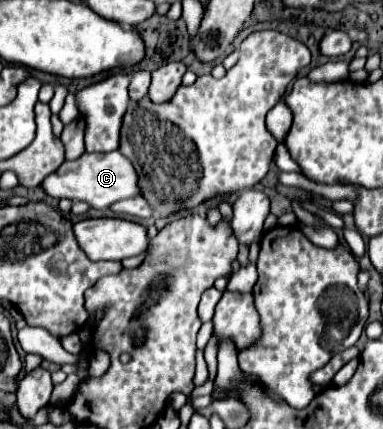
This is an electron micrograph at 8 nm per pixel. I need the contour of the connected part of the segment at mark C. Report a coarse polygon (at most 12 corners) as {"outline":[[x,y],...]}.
{"outline":[[117,150],[85,152],[41,182],[47,196],[107,208],[139,196]]}

